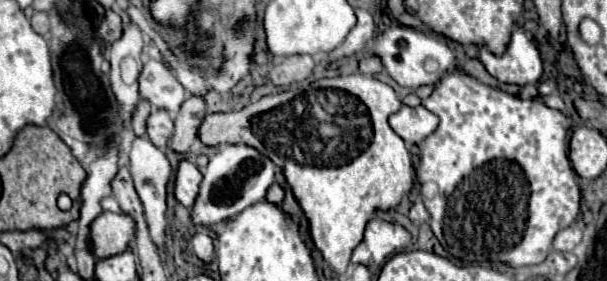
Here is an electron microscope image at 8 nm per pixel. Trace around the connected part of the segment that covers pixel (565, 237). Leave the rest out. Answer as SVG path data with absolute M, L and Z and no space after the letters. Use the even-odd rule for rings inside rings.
M571 225L571 227L567 227L567 229L563 229L563 231L559 231L559 233L555 235L555 239L553 239L553 249L555 249L555 251L573 251L575 245L579 245L581 235L583 235L581 229L579 229L577 225Z

